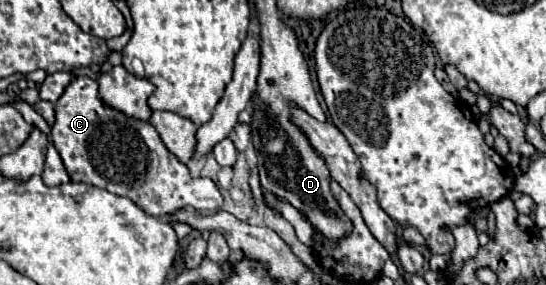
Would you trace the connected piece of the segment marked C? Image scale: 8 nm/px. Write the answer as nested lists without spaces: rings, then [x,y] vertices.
[[[75,77],[55,103],[55,125],[51,139],[65,163],[71,181],[89,183],[115,195],[133,199],[143,211],[155,217],[171,215],[185,207],[217,211],[223,195],[211,177],[193,177],[161,141],[147,121],[131,119],[99,99],[93,77]]]

